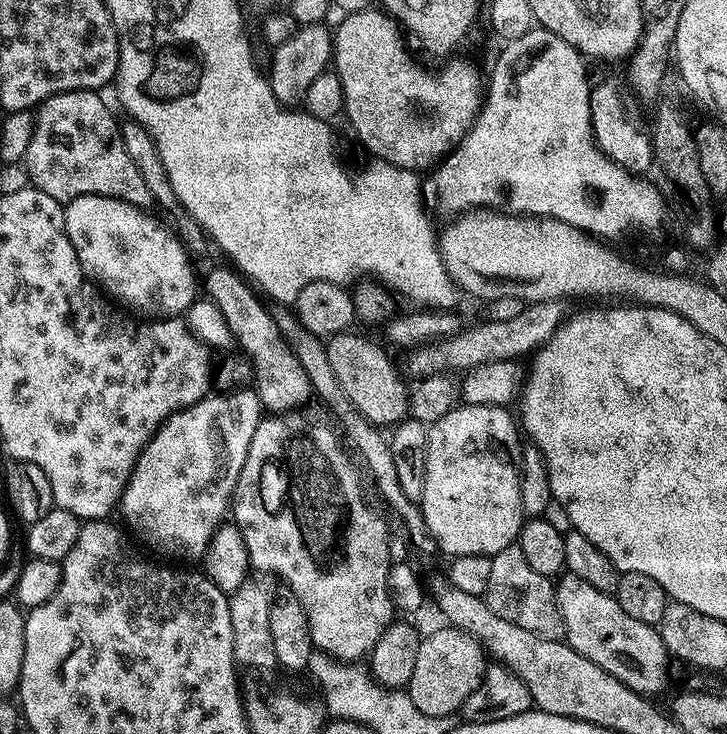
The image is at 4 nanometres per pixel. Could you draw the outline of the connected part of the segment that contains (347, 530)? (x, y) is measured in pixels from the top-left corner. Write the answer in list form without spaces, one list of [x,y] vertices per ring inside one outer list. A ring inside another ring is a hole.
[[[280,414],[261,419],[242,474],[238,474],[230,516],[246,542],[249,565],[260,574],[280,575],[302,602],[313,645],[321,653],[350,662],[371,653],[394,616],[388,594],[390,529],[378,513],[364,505],[360,480],[347,454],[340,452],[335,434],[328,428],[300,428],[298,421],[288,419],[292,418]]]

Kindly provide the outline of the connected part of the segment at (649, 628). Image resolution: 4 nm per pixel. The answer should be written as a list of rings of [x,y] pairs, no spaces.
[[[564,574],[560,581],[555,581],[554,587],[564,623],[564,640],[571,648],[578,650],[582,658],[590,658],[590,662],[602,666],[606,674],[614,674],[614,678],[630,686],[630,690],[649,698],[656,698],[659,692],[667,690],[670,657],[653,625],[630,618],[615,595],[594,590],[590,582],[582,582],[577,576]]]

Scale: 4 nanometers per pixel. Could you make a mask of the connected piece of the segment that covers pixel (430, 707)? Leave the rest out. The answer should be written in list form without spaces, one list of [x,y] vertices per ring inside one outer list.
[[[443,626],[421,639],[418,646],[418,659],[414,661],[414,674],[406,691],[410,702],[422,710],[422,714],[431,716],[450,716],[459,713],[464,707],[466,698],[478,690],[484,681],[486,653],[483,646],[470,634],[460,628]]]

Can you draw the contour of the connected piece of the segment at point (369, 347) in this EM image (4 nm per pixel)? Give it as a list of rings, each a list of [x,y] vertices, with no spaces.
[[[349,330],[339,332],[337,336],[331,337],[327,341],[326,351],[330,358],[330,367],[334,369],[334,378],[338,378],[338,386],[342,386],[342,390],[346,390],[346,398],[350,398],[350,402],[354,402],[354,406],[363,414],[371,424],[377,426],[395,426],[409,415],[408,399],[410,388],[404,385],[396,377],[392,360],[375,344],[372,340],[367,340],[364,336],[355,336],[355,331]]]

